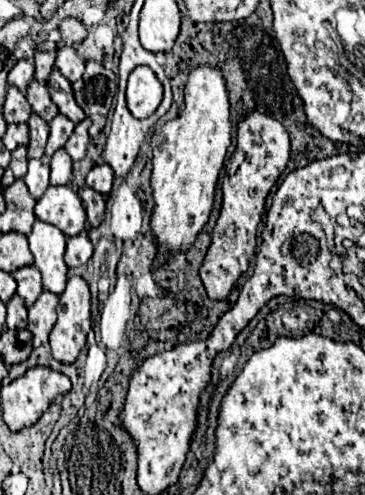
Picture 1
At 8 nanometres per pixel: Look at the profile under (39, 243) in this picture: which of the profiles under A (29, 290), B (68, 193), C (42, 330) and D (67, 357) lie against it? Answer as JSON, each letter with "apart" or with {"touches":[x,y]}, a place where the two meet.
{"A":{"touches":[40,275]},"B":{"touches":[52,225]},"C":{"touches":[51,291]},"D":{"touches":[65,286]}}

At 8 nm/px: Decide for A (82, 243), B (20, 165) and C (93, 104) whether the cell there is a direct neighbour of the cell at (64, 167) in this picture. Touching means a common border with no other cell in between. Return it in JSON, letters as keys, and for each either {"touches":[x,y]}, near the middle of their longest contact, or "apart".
{"A":"apart","B":"apart","C":"apart"}

